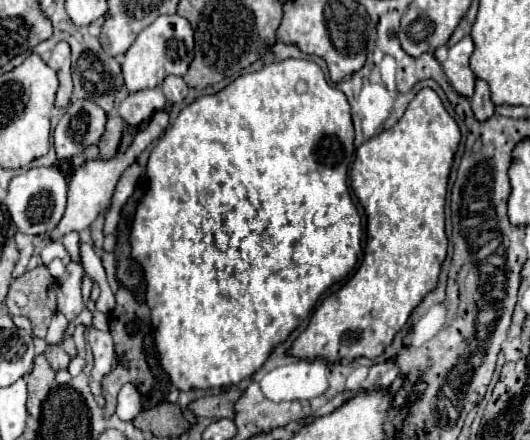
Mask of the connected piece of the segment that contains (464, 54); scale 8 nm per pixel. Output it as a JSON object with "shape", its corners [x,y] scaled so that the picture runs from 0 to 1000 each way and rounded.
{"shape":[[[875,84],[857,107],[849,107],[845,139],[834,143],[849,193],[857,198],[860,211],[868,211],[875,220],[891,220],[891,211],[894,211],[898,175],[894,175],[894,166],[891,166],[891,157],[883,148],[883,134],[887,134],[891,116],[894,116],[891,89]]]}

